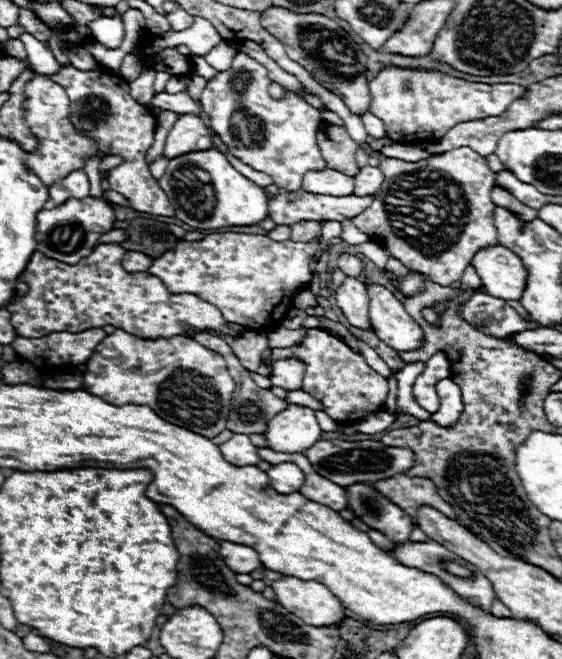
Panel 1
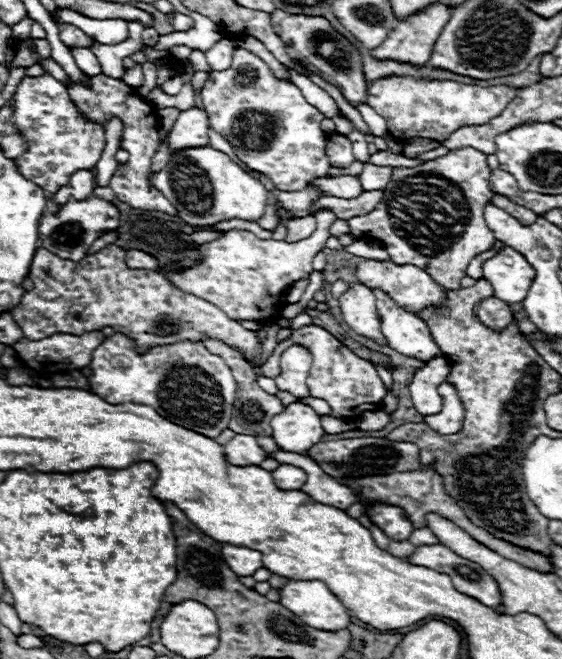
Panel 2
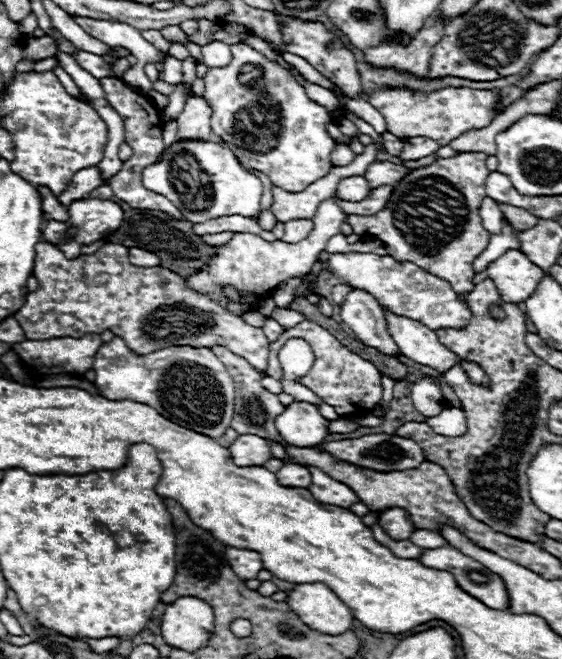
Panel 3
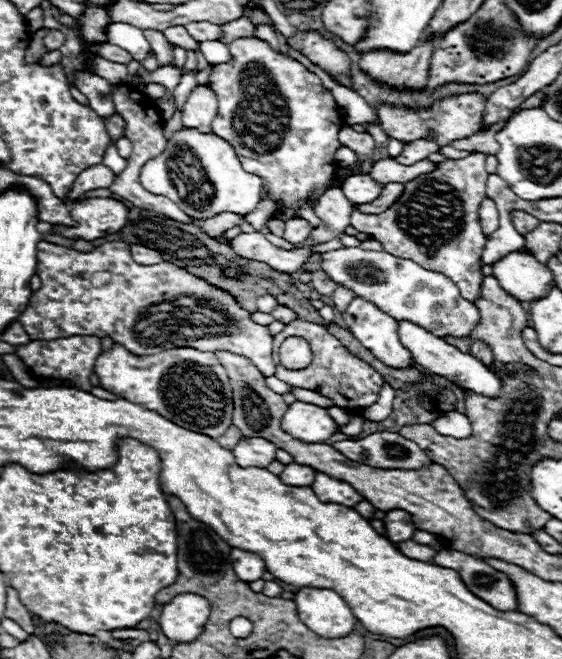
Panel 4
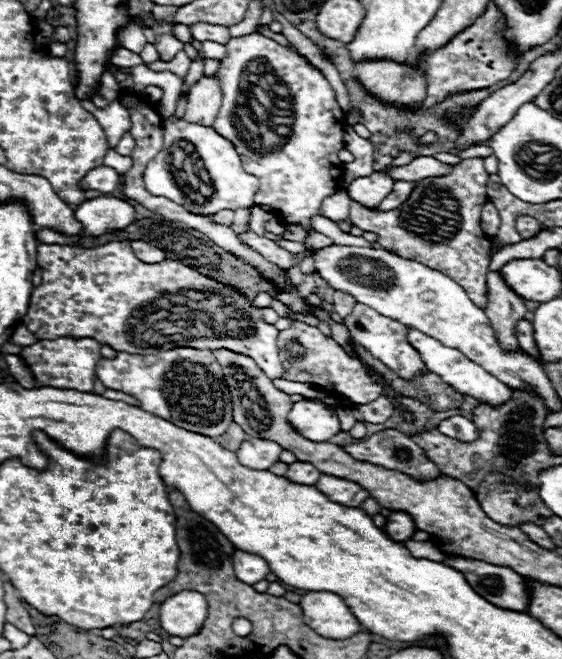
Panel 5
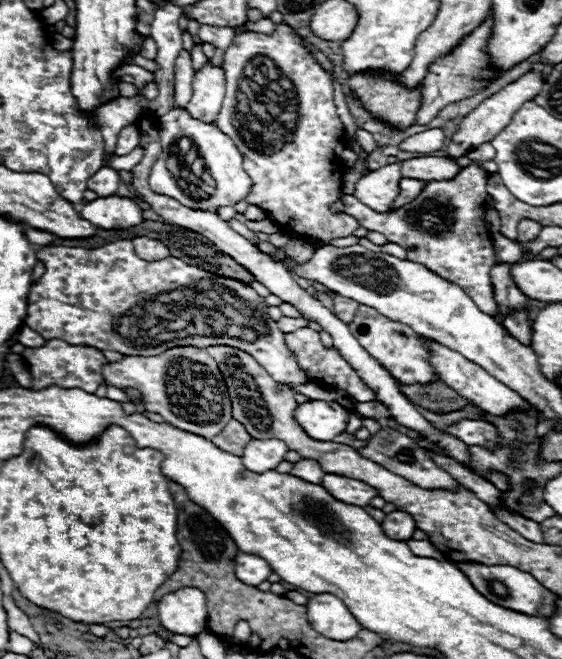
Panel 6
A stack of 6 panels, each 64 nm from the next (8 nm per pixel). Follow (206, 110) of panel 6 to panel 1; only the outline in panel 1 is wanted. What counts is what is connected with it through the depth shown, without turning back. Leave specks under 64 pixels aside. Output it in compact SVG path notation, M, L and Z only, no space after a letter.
M182 114L168 132L162 154L166 160L174 160L184 152L200 152L204 148L212 148L204 120L192 114Z

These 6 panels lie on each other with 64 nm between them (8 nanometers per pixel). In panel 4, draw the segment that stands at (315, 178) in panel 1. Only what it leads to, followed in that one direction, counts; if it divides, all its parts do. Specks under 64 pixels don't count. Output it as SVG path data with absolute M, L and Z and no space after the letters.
M356 174L356 176L348 176L342 184L340 190L344 192L344 196L348 196L348 200L352 200L354 204L366 204L372 202L374 198L378 198L380 190L384 186L376 184L370 176L366 174Z

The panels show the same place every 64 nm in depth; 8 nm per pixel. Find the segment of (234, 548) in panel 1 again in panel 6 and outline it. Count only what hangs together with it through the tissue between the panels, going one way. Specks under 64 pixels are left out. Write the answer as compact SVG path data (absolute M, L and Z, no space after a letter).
M246 552L236 554L234 568L236 568L236 576L248 586L258 586L260 582L264 582L272 574L272 568L264 558L254 556L254 554L246 554Z

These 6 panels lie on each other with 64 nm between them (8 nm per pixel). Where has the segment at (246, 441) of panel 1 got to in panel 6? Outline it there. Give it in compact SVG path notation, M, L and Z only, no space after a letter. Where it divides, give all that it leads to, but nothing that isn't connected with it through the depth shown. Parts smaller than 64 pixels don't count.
M250 440L244 448L242 464L252 468L252 472L266 472L276 468L286 452L288 446L282 440Z

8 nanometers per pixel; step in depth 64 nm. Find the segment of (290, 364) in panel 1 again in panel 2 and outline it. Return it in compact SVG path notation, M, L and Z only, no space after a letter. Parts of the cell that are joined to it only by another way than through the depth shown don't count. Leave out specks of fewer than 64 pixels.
M294 345L284 351L280 359L280 374L274 378L276 386L292 396L310 396L306 388L306 376L312 364L312 356L303 346Z

